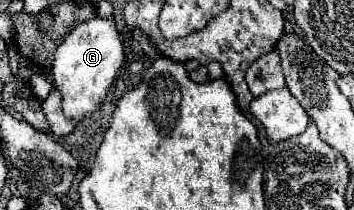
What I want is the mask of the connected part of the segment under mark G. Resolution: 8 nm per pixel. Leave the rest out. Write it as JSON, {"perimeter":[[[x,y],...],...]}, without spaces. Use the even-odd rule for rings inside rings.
{"perimeter":[[[93,17],[79,23],[57,47],[53,61],[53,79],[55,87],[63,95],[63,113],[65,117],[81,123],[93,111],[97,111],[111,87],[119,67],[123,65],[123,43],[119,39],[115,21],[111,17]]]}

